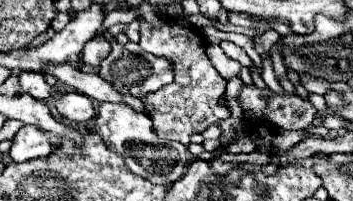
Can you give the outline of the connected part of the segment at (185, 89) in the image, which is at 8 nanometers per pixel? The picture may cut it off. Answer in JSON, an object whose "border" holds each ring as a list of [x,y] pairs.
{"border":[[[140,19],[140,47],[152,55],[168,57],[174,61],[174,83],[158,89],[156,93],[140,97],[144,109],[148,111],[154,131],[162,141],[178,141],[182,145],[190,143],[190,135],[202,133],[206,127],[214,125],[218,119],[230,117],[230,111],[218,103],[220,95],[226,89],[224,77],[214,69],[210,59],[206,57],[202,35],[194,25],[184,19],[170,19],[160,29],[150,29],[150,25]]]}

